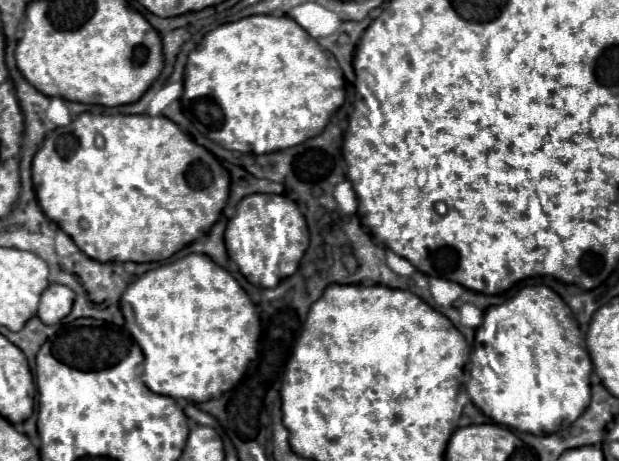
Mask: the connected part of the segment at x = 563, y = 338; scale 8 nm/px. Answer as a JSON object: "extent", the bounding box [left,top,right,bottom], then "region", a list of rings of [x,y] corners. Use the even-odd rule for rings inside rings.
{"extent":[466,285,592,435],"region":[[[534,285],[534,287],[524,287],[520,289],[512,299],[508,299],[506,303],[502,305],[494,305],[490,309],[484,311],[484,323],[476,329],[474,339],[474,351],[470,355],[470,381],[466,385],[466,391],[470,395],[470,399],[474,401],[474,405],[486,415],[490,417],[494,423],[498,425],[506,425],[514,431],[526,431],[526,433],[534,433],[534,435],[548,435],[548,433],[554,433],[570,423],[574,423],[582,413],[584,409],[588,407],[590,403],[590,373],[592,373],[592,361],[588,357],[588,351],[586,351],[586,343],[584,343],[584,337],[578,329],[578,323],[570,311],[570,307],[560,299],[560,295],[556,295],[550,287],[546,285]]]}

